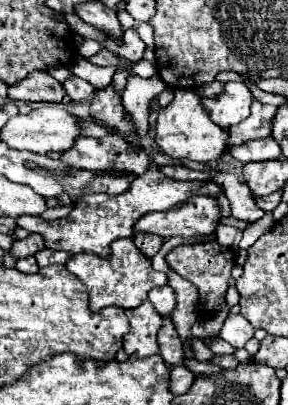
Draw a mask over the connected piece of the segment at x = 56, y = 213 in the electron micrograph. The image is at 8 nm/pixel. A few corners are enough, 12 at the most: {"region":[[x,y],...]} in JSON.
{"region":[[73,204],[47,209],[40,217],[53,221],[68,216]]}

